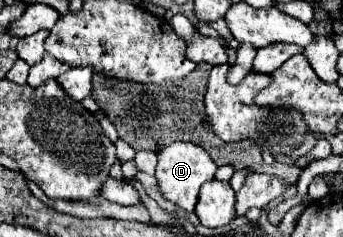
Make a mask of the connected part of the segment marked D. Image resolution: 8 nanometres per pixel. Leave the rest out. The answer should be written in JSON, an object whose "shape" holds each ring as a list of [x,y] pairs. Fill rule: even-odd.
{"shape":[[[173,143],[165,149],[161,149],[157,153],[157,169],[155,169],[155,177],[157,177],[157,185],[161,189],[161,195],[179,205],[185,211],[193,211],[197,205],[197,193],[201,189],[201,185],[209,179],[213,179],[217,165],[209,159],[209,155],[205,153],[205,149],[201,149],[199,145],[193,143]]]}

